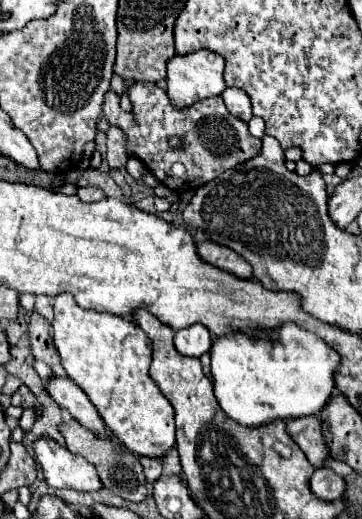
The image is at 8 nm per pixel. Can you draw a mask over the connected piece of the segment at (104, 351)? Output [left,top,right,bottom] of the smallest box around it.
[52,295,176,457]

